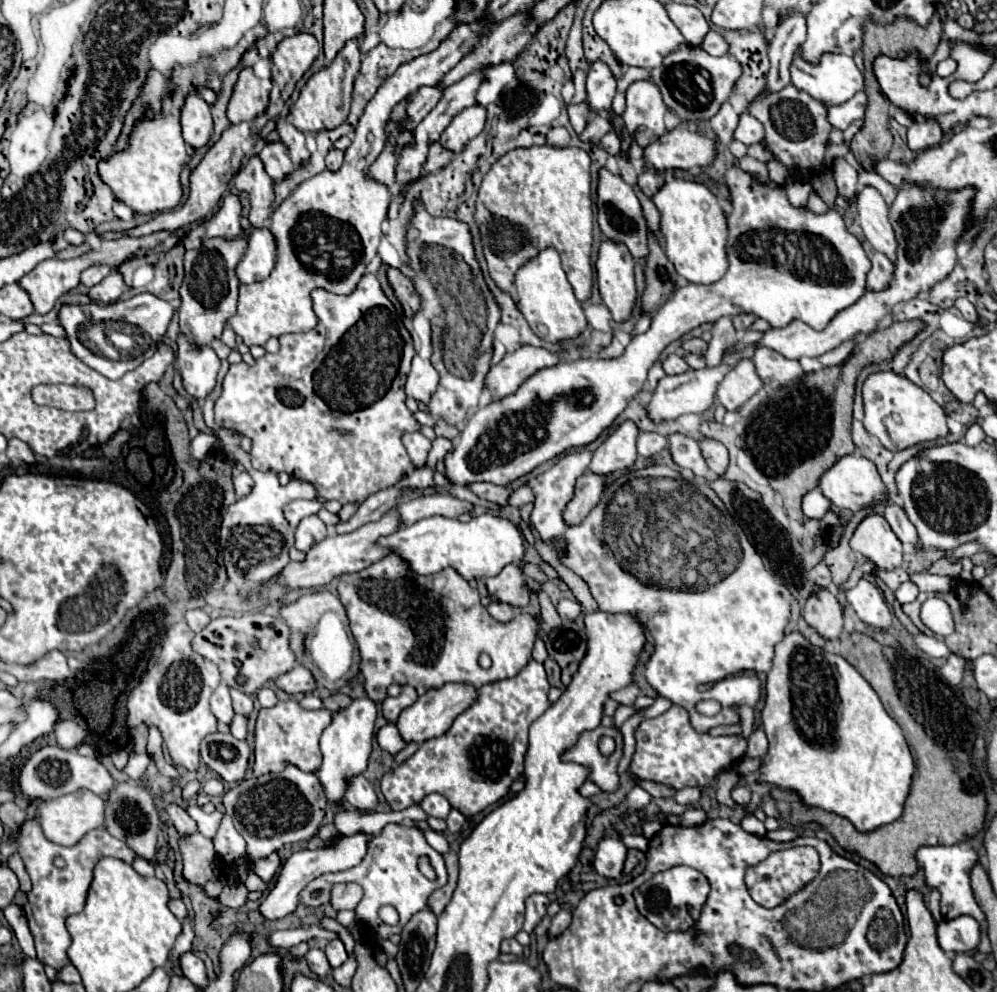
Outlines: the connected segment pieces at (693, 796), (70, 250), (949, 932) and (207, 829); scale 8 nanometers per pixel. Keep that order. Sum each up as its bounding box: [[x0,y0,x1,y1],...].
[[674,788,702,806],[56,244,90,260],[938,916,980,952],[186,804,222,838]]

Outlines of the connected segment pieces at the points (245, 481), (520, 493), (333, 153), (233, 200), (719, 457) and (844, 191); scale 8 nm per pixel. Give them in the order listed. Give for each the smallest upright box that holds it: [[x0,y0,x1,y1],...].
[[234,472,252,498],[510,486,534,506],[326,148,344,172],[206,194,242,240],[700,438,728,476],[832,158,858,206]]

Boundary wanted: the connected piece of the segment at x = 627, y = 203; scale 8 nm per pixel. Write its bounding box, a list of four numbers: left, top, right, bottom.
[596,168,648,260]

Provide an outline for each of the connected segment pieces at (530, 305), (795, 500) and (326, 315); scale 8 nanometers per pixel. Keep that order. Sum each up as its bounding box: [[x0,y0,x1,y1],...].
[[516,248,586,342],[744,320,924,522],[214,274,420,504]]

